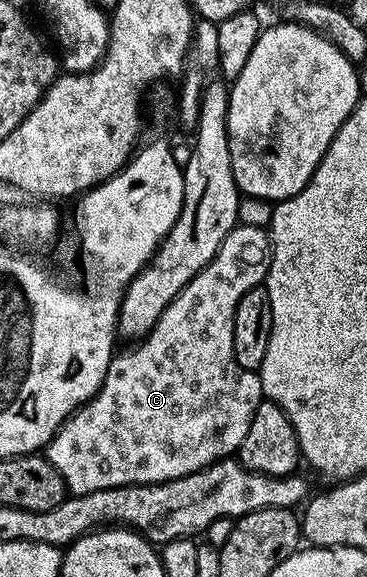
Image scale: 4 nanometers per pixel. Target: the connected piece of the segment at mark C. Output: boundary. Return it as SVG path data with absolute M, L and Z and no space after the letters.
M237 225L228 234L226 241L218 249L216 256L182 289L170 305L158 317L151 331L135 344L133 351L124 351L113 354L112 363L100 387L100 392L89 399L83 407L76 408L68 420L60 427L60 431L48 442L46 458L50 465L61 474L67 490L74 495L98 493L98 489L110 489L122 485L146 485L147 483L165 483L171 479L181 479L195 471L201 471L220 459L235 456L242 445L242 437L246 437L246 429L250 429L250 421L254 421L254 413L264 399L264 390L259 374L254 371L241 371L240 366L234 361L234 309L238 309L238 301L242 301L242 293L251 287L259 287L267 280L268 266L272 260L272 240L269 232L263 227L248 227Z

